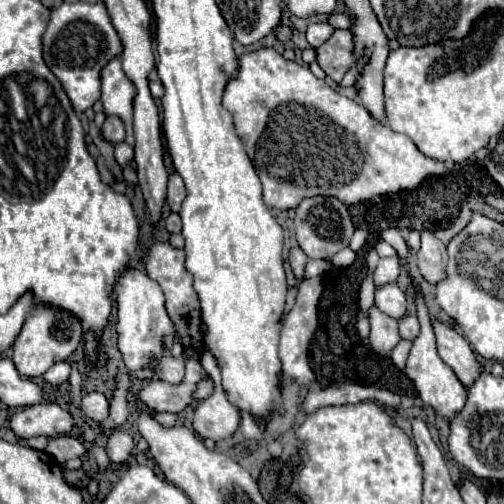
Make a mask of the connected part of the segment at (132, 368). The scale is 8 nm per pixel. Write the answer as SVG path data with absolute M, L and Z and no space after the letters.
M127 268L119 274L115 284L115 302L117 302L117 334L119 334L119 350L123 354L125 366L137 378L151 378L151 370L143 370L151 356L159 356L163 352L163 336L173 334L173 322L165 312L165 296L161 286L151 280L145 272L137 268Z

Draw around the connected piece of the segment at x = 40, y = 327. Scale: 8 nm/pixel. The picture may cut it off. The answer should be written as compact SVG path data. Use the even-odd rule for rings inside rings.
M37 302L25 318L23 330L13 344L13 362L21 376L35 378L43 376L55 362L67 360L77 346L83 342L83 324L69 310L59 310L55 306Z

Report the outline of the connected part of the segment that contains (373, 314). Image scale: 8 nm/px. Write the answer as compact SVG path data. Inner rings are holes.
M371 308L369 322L371 322L371 336L369 336L371 348L379 354L391 354L393 348L401 342L397 320L379 312L379 308Z

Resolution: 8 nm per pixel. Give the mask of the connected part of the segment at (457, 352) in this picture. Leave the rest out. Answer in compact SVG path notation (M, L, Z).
M435 322L433 330L437 338L437 350L443 362L451 366L451 370L457 374L465 388L471 386L471 382L475 382L475 378L479 378L479 374L483 372L483 366L479 364L469 342L449 324Z

